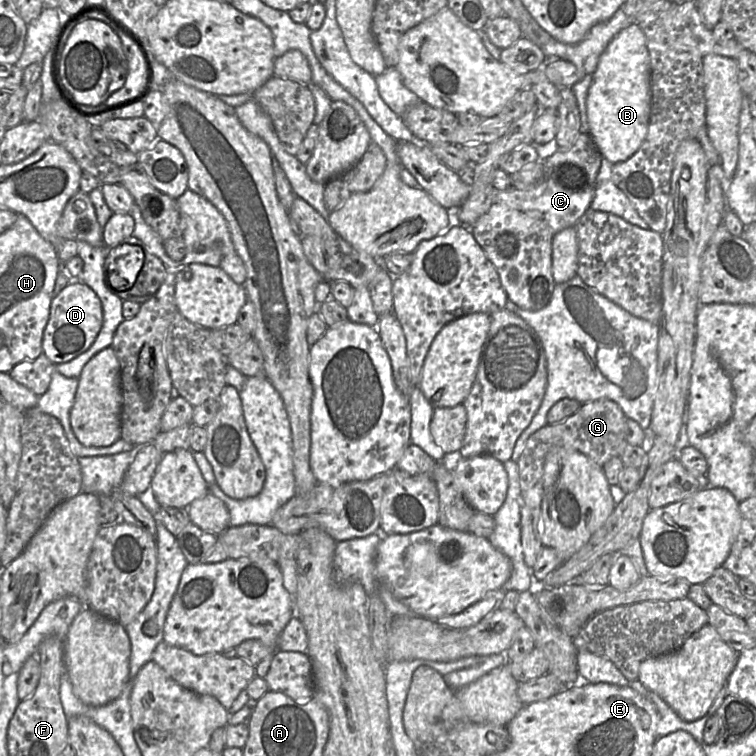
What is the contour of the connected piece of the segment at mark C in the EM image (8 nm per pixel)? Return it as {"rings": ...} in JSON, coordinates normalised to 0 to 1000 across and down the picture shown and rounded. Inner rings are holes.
{"rings":[[[769,176],[753,198],[738,197],[730,206],[716,212],[718,237],[704,250],[673,250],[656,253],[653,269],[667,270],[705,288],[720,292],[731,310],[759,300],[763,292],[780,276],[787,259],[788,235],[796,206],[779,177]]]}

